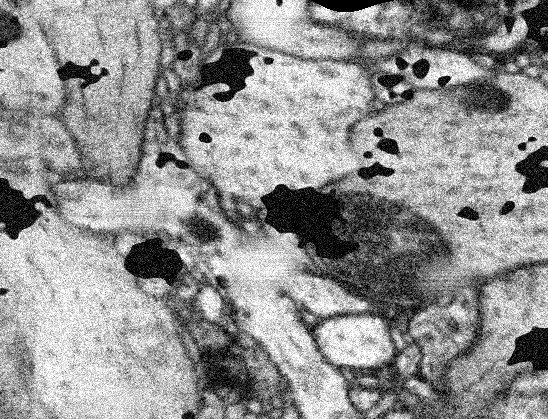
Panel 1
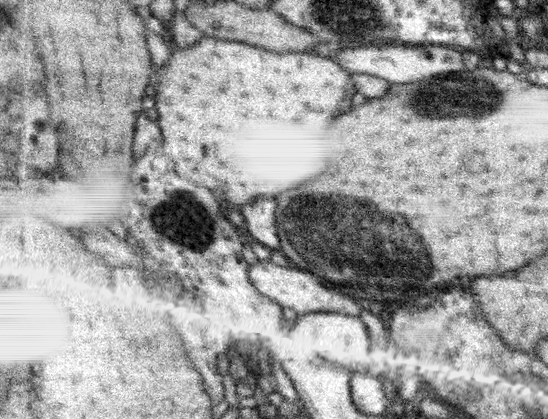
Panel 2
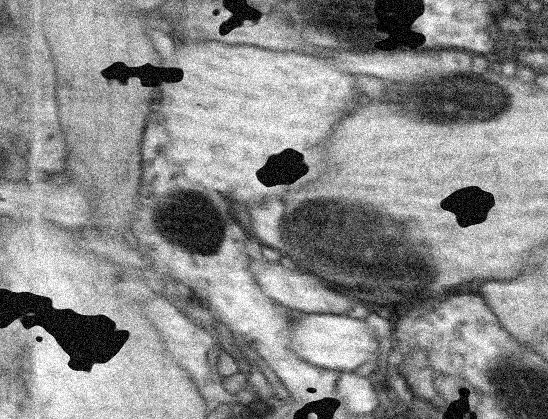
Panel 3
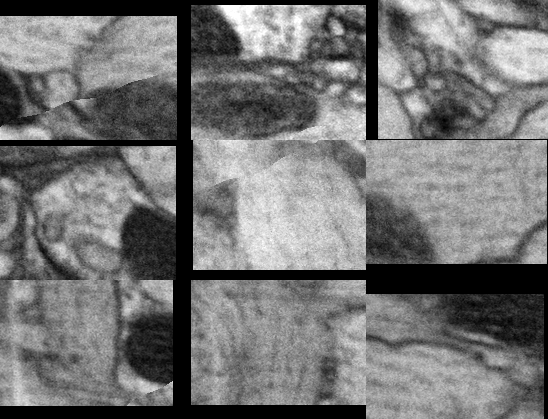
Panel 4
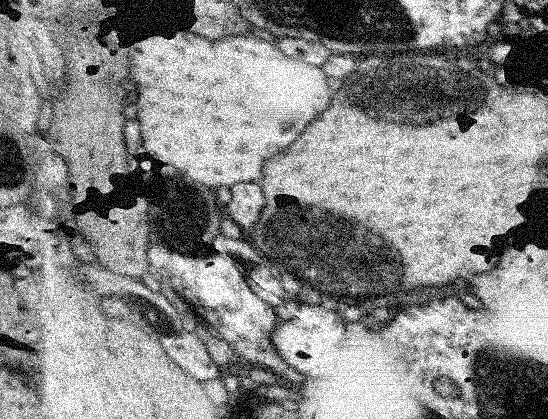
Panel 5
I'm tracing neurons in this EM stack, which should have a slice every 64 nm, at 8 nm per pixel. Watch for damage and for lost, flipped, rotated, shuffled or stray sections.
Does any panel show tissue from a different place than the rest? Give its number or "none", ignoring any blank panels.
none

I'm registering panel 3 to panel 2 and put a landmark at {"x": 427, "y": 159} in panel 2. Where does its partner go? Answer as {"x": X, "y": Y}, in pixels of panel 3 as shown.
{"x": 437, "y": 162}

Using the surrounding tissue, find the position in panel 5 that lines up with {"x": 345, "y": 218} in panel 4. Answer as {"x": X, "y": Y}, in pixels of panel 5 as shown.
{"x": 152, "y": 378}

